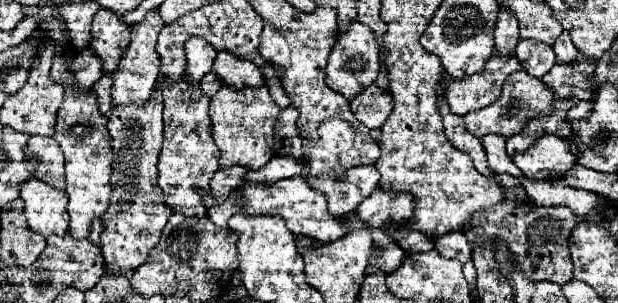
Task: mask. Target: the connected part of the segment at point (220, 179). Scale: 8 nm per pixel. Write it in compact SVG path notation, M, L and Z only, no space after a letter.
M229 167L229 169L219 169L215 177L211 179L211 195L215 197L217 203L221 203L221 195L229 195L233 187L239 187L245 183L245 167Z

